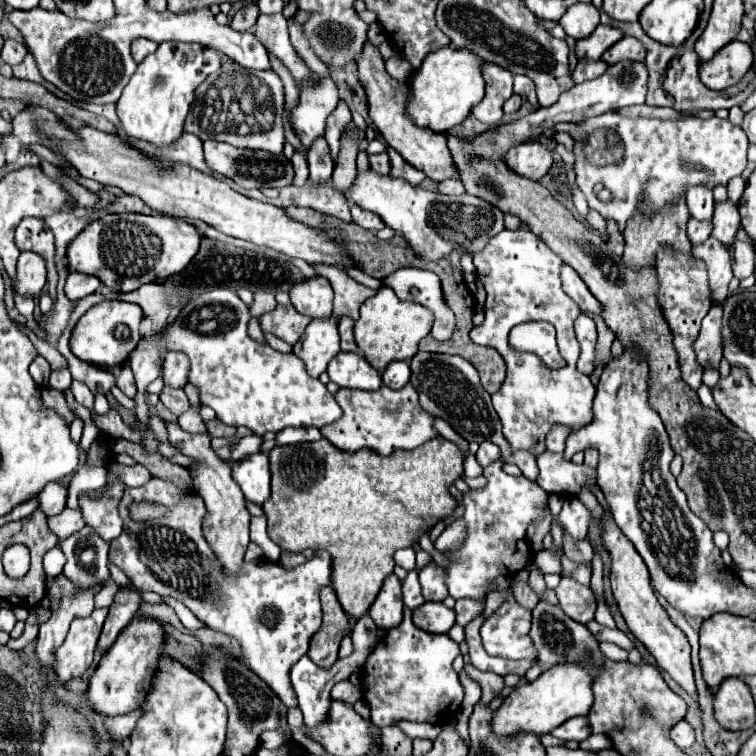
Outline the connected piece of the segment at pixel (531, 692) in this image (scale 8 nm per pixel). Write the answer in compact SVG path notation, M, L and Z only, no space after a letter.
M557 664L555 668L543 672L535 682L527 682L517 686L503 704L493 712L491 728L497 736L515 736L519 732L529 732L535 736L549 734L553 728L561 726L565 720L573 716L585 716L593 704L591 682L595 678L595 670L589 664Z

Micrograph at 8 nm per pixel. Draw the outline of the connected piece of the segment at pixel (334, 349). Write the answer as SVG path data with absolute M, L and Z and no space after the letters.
M331 316L327 320L311 320L299 344L293 348L293 354L305 362L307 374L311 378L319 378L329 360L339 352L339 334L337 334L337 318Z

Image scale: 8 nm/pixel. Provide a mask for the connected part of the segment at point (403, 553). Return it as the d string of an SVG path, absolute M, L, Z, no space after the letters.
M403 548L403 550L397 550L395 552L395 562L397 566L405 568L407 572L415 568L415 550L413 548Z

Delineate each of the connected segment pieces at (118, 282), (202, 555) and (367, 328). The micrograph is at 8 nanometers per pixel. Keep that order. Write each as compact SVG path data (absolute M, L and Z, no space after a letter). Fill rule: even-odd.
M107 214L71 242L67 260L73 270L97 276L113 292L133 292L143 284L181 272L197 254L199 242L199 230L185 220L171 216Z
M151 478L145 486L125 488L125 496L121 500L123 532L119 538L111 542L109 560L129 576L129 580L137 590L151 590L161 596L171 596L183 602L209 628L233 636L241 644L243 658L245 662L249 662L253 672L271 686L271 690L281 698L281 702L287 708L297 706L297 700L293 698L293 688L289 686L289 666L293 666L293 662L297 662L307 652L311 636L321 626L319 588L331 582L331 558L325 552L317 552L313 560L289 572L275 562L259 562L259 564L243 562L241 574L237 578L221 578L221 568L217 566L217 558L213 558L213 550L209 550L209 544L205 542L201 530L203 516L205 516L203 498L197 496L197 492L183 492L169 480ZM131 502L161 504L167 508L167 512L161 518L135 522L129 516Z
M381 286L377 294L361 306L361 316L355 322L355 342L363 350L363 356L383 372L391 362L411 360L417 354L419 342L429 334L429 322L433 322L433 316L425 306L401 302L389 286Z

